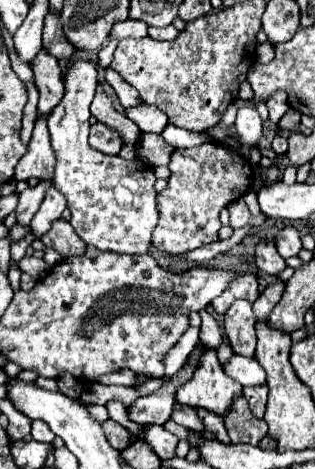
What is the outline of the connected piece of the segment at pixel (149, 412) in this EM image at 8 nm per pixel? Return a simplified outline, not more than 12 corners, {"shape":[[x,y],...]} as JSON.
{"shape":[[201,353],[189,355],[189,367],[157,393],[137,399],[129,419],[163,425],[173,413],[173,389],[197,367]]}

